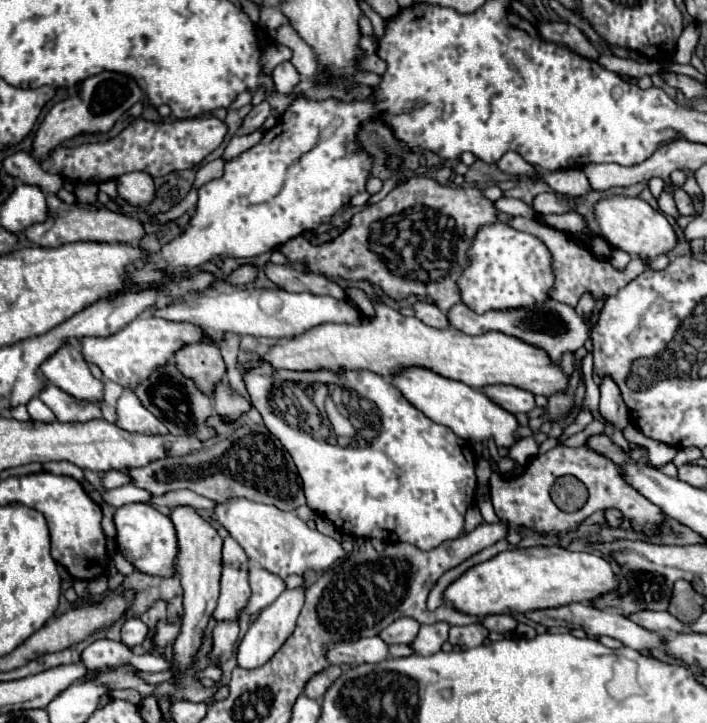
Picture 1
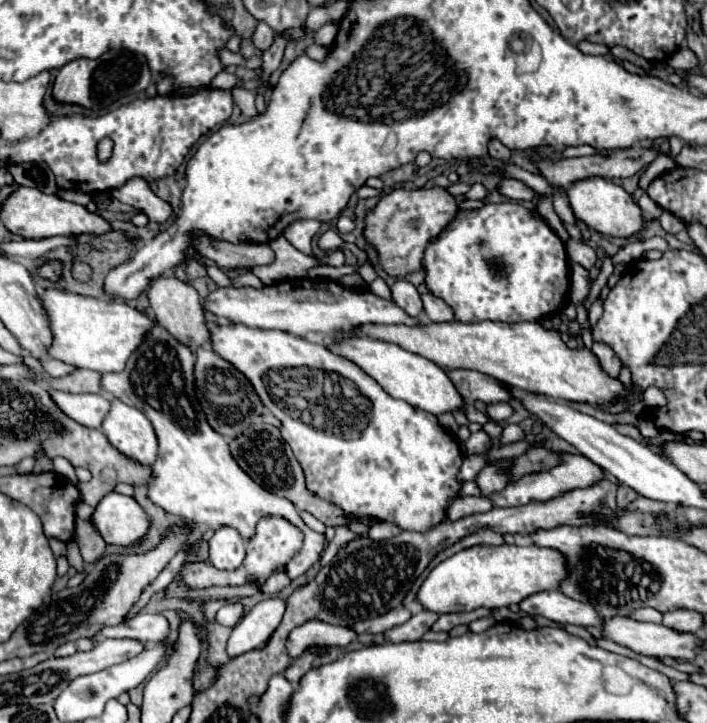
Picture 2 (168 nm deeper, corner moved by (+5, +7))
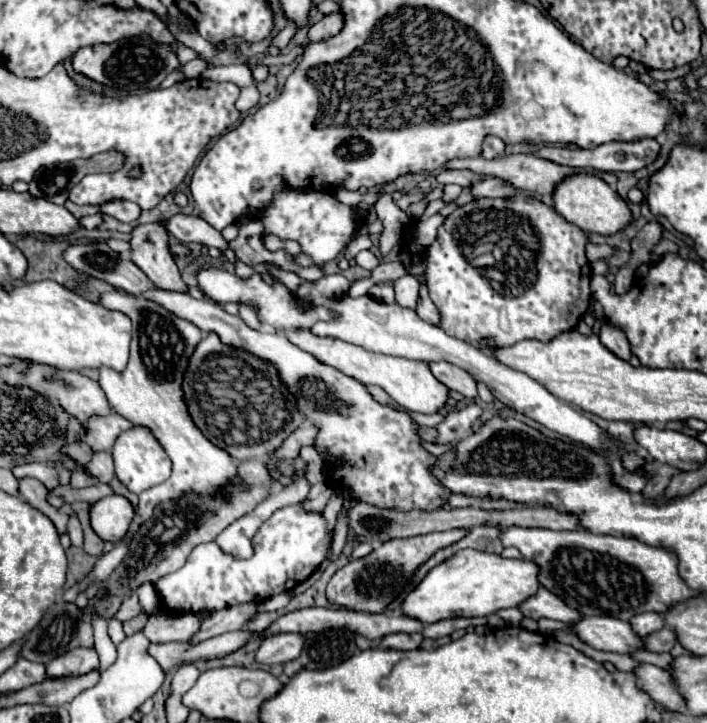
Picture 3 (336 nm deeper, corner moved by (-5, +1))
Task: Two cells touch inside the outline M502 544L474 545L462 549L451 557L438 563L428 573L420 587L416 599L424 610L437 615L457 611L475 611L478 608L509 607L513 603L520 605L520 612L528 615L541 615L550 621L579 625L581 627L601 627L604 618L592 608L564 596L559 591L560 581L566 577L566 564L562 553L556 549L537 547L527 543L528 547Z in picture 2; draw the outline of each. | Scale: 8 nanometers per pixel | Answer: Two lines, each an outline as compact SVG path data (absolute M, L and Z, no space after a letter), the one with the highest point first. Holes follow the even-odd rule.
M518 542L500 546L474 545L454 553L432 568L417 592L416 599L424 610L433 611L439 616L457 611L475 611L480 607L509 607L513 603L521 603L533 593L559 590L560 581L566 577L562 553L556 552L556 549L537 547L530 542L527 543L528 547L518 546Z
M550 589L533 593L519 603L520 612L528 615L541 615L550 621L579 625L581 627L601 627L604 618L592 608L564 596L559 590Z

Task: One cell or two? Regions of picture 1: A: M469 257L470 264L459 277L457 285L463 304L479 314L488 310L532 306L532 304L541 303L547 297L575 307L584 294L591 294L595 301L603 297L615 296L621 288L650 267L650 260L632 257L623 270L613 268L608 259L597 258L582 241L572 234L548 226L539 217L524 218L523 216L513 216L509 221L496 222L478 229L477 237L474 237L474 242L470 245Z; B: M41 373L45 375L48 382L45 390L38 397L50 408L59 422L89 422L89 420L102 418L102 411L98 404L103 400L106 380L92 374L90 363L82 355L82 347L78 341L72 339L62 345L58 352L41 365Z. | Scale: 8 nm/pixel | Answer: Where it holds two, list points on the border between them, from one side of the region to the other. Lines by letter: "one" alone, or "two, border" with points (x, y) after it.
A: two, border (504, 222), (534, 235), (546, 247), (553, 276), (547, 296)
B: two, border (48, 382), (54, 383), (82, 401), (97, 404)

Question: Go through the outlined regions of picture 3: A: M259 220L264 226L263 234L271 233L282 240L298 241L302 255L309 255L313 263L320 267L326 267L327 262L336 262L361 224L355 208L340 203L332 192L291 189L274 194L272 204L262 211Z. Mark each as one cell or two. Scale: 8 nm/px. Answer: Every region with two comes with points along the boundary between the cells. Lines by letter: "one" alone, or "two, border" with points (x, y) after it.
A: one

